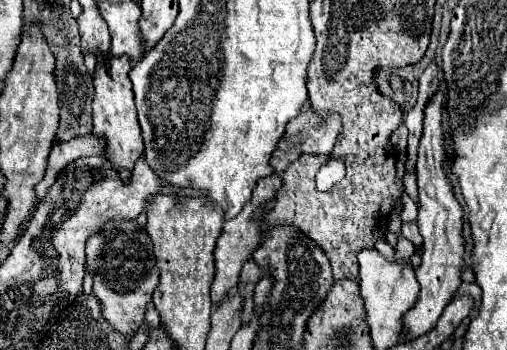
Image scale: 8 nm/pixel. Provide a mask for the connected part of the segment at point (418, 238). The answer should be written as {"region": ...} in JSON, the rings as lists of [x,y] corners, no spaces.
{"region":[[[416,221],[402,225],[402,235],[404,235],[406,239],[410,239],[410,241],[414,243],[414,247],[416,247],[416,249],[420,249],[420,245],[422,245],[422,235],[420,235],[420,231],[418,231]]]}

